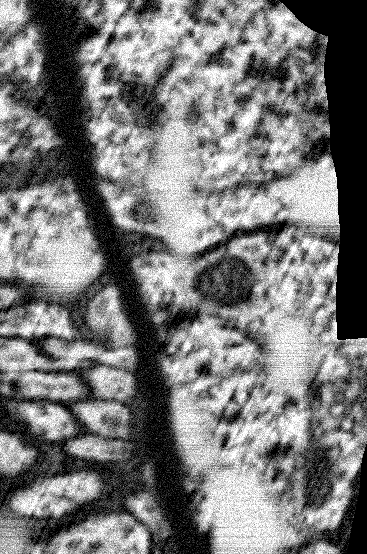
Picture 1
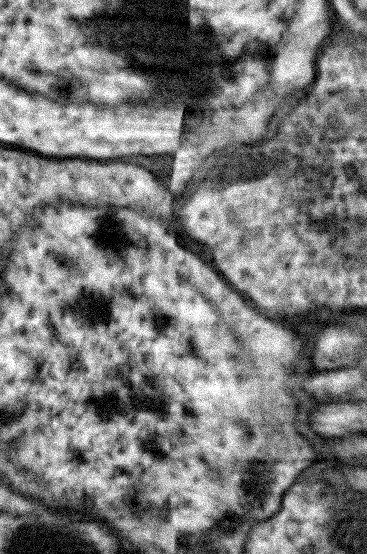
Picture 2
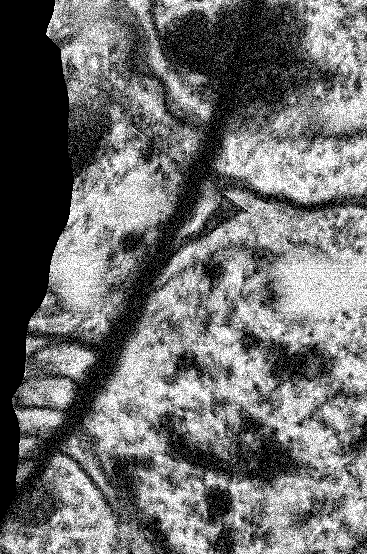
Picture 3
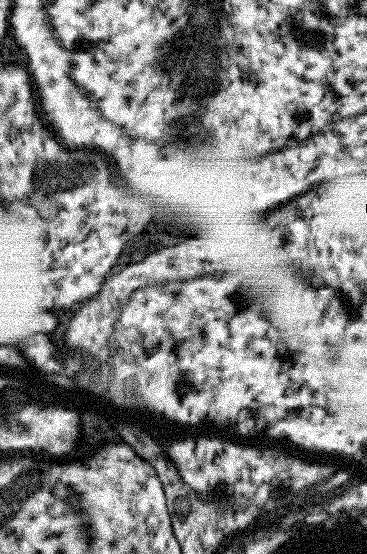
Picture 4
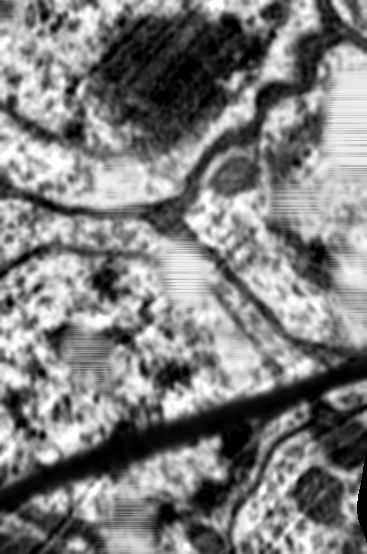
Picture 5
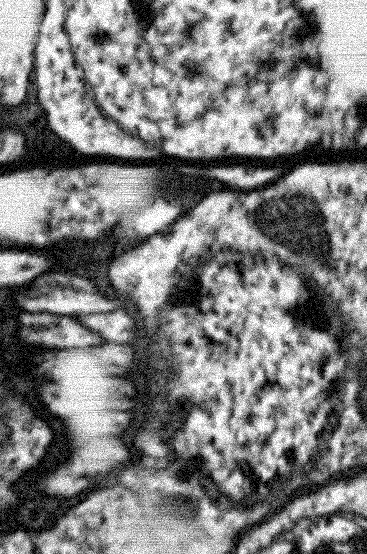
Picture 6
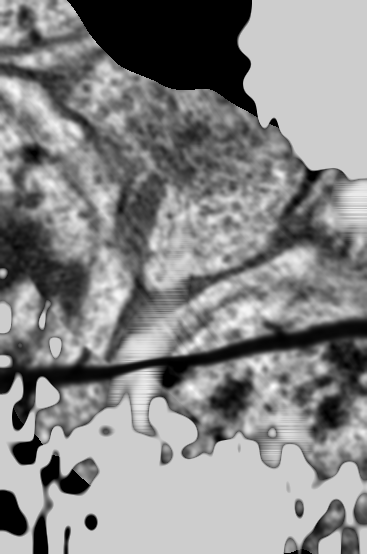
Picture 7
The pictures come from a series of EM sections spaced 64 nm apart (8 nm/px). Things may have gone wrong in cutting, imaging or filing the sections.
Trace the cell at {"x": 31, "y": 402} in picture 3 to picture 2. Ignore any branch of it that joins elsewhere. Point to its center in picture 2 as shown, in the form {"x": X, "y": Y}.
{"x": 324, "y": 387}

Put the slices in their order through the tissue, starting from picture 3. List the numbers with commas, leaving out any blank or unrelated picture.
3, 5, 2, 7, 4, 1, 6

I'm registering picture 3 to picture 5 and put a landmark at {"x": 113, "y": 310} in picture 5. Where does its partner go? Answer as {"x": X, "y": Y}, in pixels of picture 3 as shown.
{"x": 265, "y": 317}

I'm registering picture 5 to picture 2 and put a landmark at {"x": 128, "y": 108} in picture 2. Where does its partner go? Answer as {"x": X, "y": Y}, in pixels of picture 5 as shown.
{"x": 132, "y": 159}

